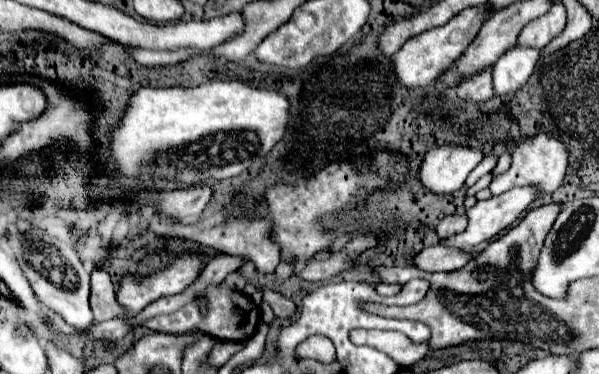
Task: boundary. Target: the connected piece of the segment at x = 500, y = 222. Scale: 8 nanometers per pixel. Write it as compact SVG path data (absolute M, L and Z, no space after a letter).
M532 186L526 188L512 188L506 194L500 196L492 196L488 200L478 202L474 208L468 210L468 226L464 232L454 234L452 238L440 240L444 246L448 248L458 248L458 250L472 250L482 242L490 242L496 234L500 234L502 230L506 230L514 220L518 220L518 216L526 210L526 206L536 198L536 190Z

